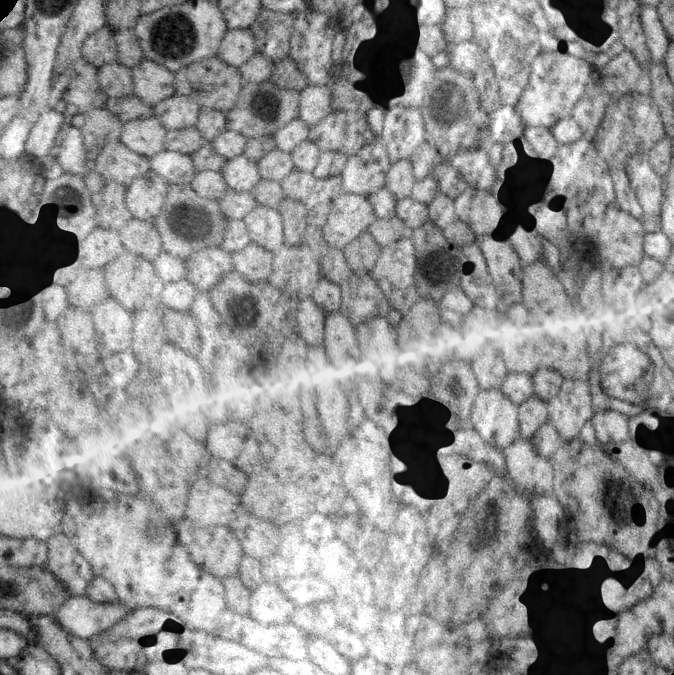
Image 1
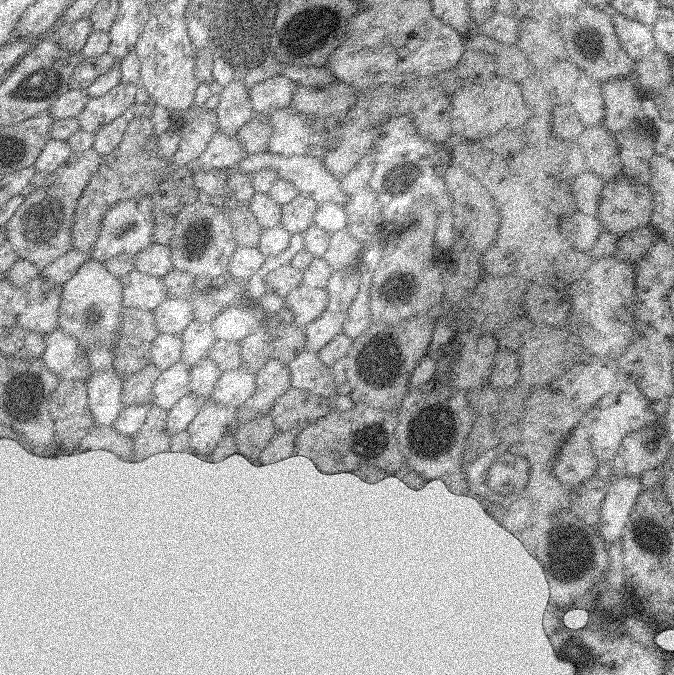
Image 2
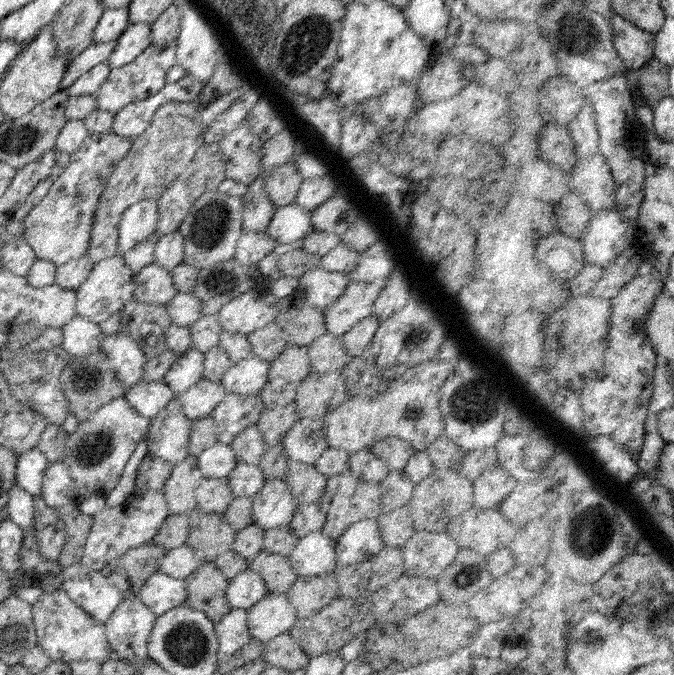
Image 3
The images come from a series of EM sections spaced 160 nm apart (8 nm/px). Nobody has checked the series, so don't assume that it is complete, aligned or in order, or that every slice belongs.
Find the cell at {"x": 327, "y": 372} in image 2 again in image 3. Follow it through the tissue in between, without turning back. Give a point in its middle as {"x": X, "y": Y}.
{"x": 327, "y": 355}

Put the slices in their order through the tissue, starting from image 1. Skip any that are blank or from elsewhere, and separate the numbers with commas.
1, 3, 2

